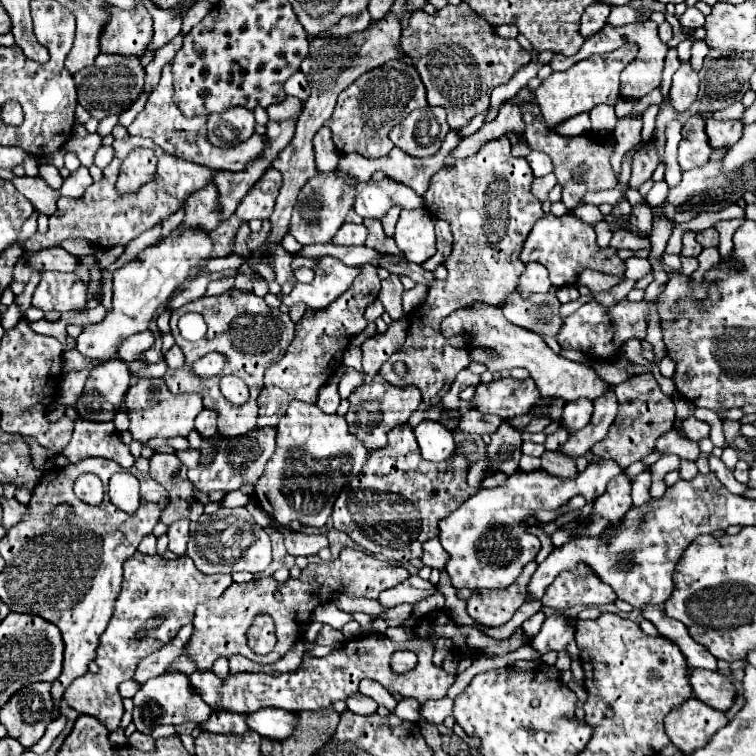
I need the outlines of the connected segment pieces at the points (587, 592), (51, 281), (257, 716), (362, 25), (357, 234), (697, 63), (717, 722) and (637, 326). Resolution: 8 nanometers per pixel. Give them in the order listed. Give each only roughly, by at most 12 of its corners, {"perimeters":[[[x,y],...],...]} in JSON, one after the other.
{"perimeters":[[[588,567],[564,571],[542,605],[564,611],[612,603]],[[44,271],[32,295],[42,311],[86,309],[74,273]],[[260,709],[248,727],[262,737],[284,741],[296,727],[296,713]],[[368,11],[341,19],[334,27],[336,35],[364,31],[370,25]],[[344,223],[334,235],[336,245],[364,245],[368,229]],[[696,39],[692,45],[690,63],[696,71],[702,69],[708,45],[704,39]],[[694,697],[664,717],[684,755],[704,747],[728,719]],[[592,299],[556,339],[602,361],[620,359],[622,343],[646,337],[646,309],[622,299]]]}

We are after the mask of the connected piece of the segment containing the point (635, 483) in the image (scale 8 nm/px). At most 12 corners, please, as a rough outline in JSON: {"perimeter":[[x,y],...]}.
{"perimeter":[[650,469],[632,479],[634,505],[650,499]]}

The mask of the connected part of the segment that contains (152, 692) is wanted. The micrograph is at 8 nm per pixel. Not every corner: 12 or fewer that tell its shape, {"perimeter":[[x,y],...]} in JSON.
{"perimeter":[[162,673],[134,695],[134,725],[202,723],[212,709],[186,673]]}

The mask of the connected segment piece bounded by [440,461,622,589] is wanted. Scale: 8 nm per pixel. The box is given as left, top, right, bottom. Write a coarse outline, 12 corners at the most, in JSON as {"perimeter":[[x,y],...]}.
{"perimeter":[[514,473],[440,521],[456,589],[500,589],[536,557],[534,509],[594,501],[622,473]]}

